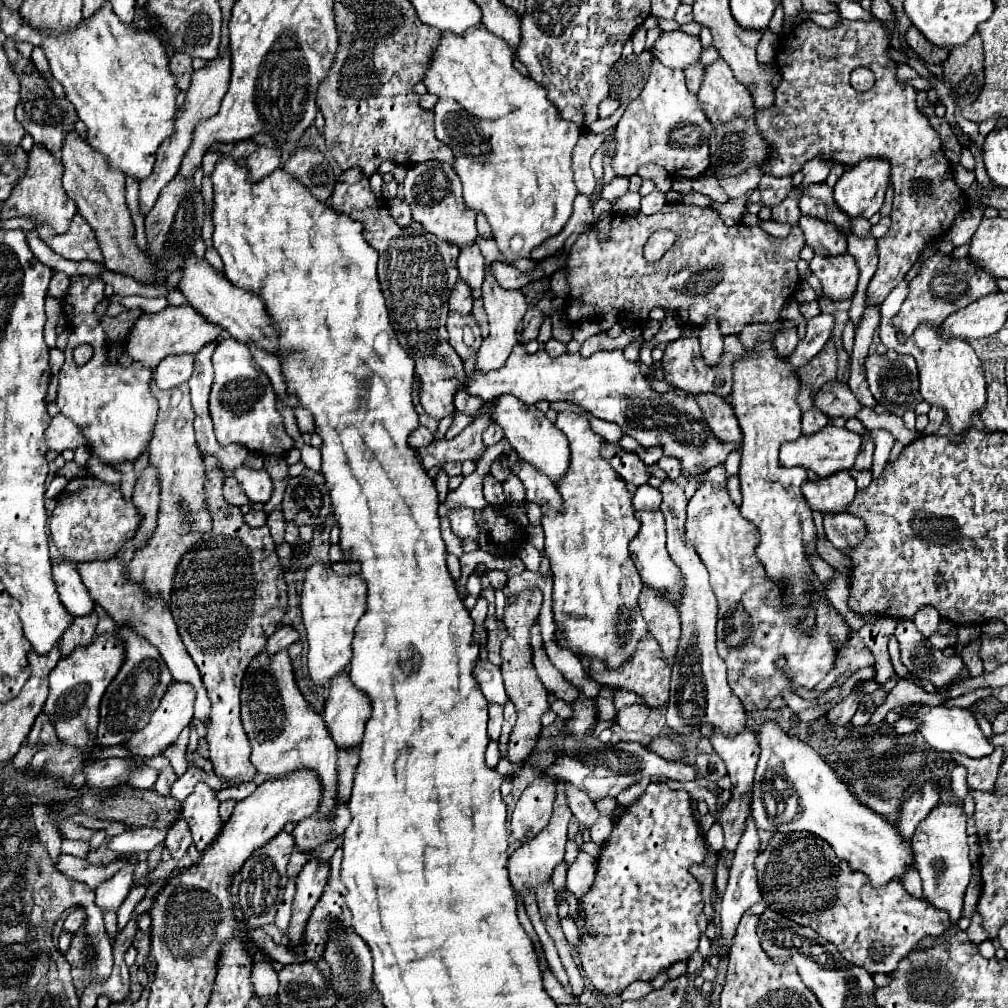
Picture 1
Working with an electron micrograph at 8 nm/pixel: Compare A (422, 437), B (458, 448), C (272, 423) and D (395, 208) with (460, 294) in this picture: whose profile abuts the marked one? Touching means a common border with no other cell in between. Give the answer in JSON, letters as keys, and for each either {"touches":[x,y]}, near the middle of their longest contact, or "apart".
{"A":"apart","B":"apart","C":"apart","D":"apart"}

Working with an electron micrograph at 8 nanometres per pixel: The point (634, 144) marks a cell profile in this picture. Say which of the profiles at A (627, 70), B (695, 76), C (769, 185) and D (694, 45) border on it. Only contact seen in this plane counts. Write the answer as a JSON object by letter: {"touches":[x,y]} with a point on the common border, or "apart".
{"A":{"touches":[644,84]},"B":{"touches":[686,84]},"C":"apart","D":{"touches":[664,64]}}

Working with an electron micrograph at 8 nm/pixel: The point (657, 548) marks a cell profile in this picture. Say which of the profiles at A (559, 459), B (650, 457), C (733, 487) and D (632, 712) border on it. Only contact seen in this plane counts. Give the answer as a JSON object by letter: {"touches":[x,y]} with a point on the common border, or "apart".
{"A":"apart","B":"apart","C":"apart","D":"apart"}

